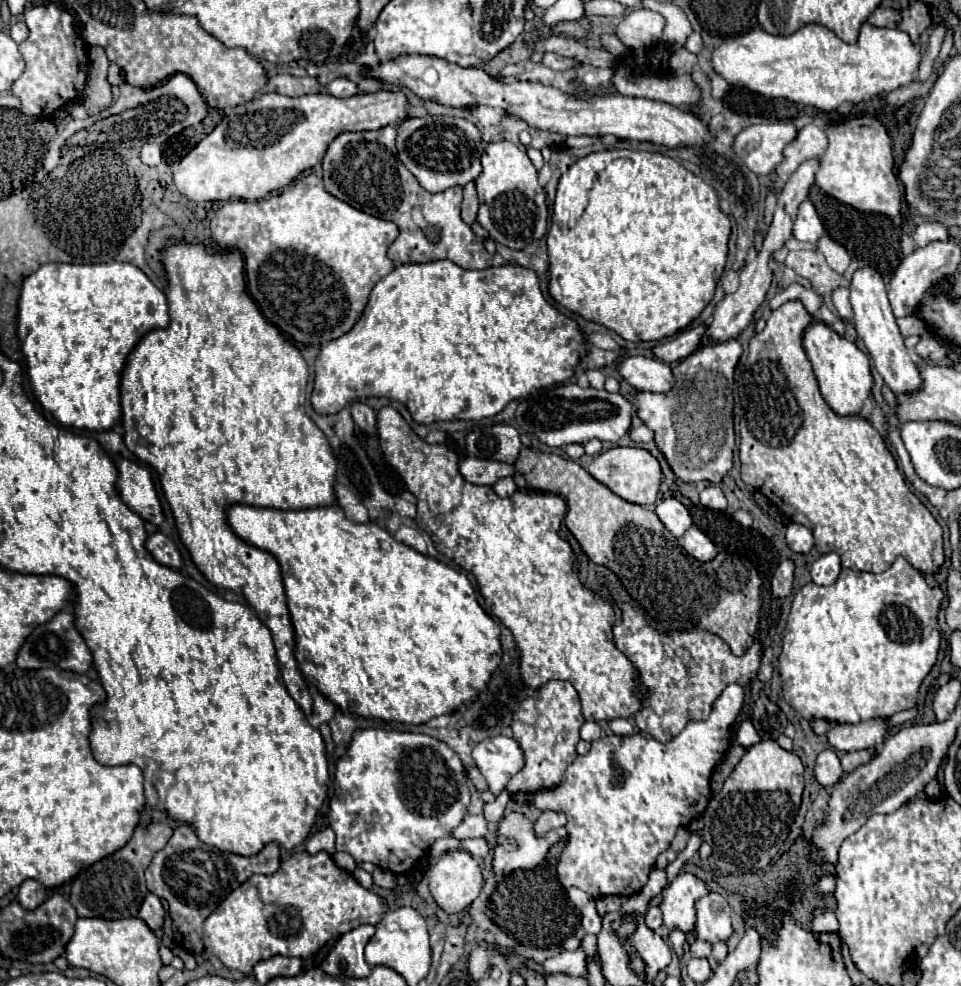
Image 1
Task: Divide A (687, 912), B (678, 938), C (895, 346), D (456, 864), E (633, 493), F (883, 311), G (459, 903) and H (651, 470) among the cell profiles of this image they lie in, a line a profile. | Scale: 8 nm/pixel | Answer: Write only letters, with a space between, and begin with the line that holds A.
A
B
C F
D G
E H

